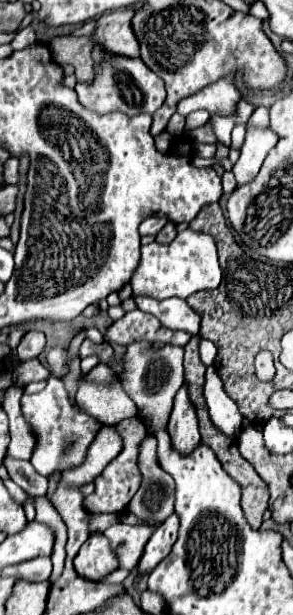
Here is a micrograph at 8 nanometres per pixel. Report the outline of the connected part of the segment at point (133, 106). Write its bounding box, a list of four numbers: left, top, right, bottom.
[75,45,165,115]

